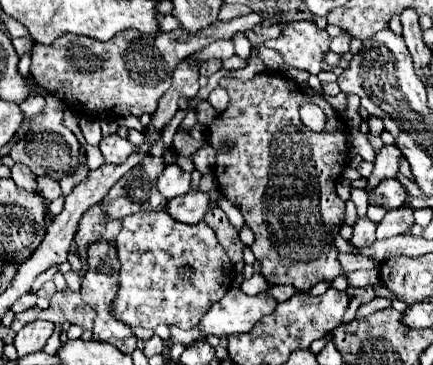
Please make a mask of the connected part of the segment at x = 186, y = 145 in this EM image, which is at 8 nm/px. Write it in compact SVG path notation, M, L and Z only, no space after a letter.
M178 130L176 136L174 136L174 144L172 144L172 146L178 150L178 154L192 156L192 154L198 150L198 146L202 146L202 142L200 142L200 140L194 140L188 132Z

